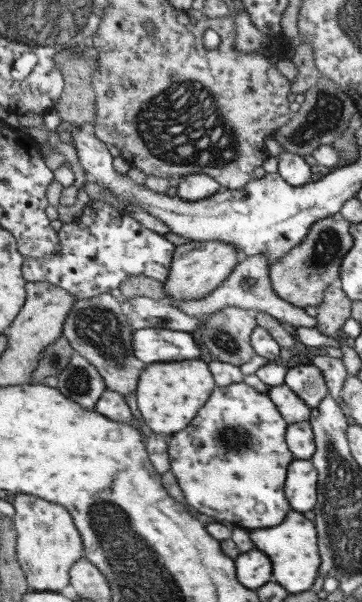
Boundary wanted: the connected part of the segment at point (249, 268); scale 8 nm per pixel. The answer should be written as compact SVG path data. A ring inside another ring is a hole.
M264 253L259 255L245 256L238 263L238 266L233 269L233 273L220 284L211 295L207 295L205 299L195 299L195 301L177 301L166 295L165 301L172 306L181 309L183 313L189 315L205 315L215 313L222 310L224 307L235 306L240 308L247 308L252 311L266 311L274 318L287 322L291 325L301 327L315 327L318 329L318 319L315 314L309 314L307 310L300 307L295 307L291 302L282 298L276 291L270 276L270 265L268 264L268 257Z

